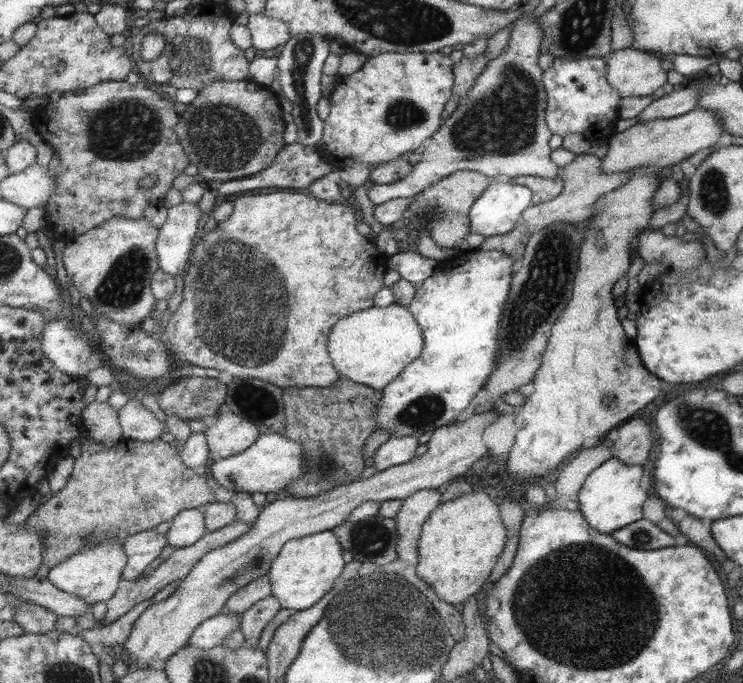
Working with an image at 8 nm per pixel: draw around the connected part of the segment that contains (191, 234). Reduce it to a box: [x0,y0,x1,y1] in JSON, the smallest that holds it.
[157,203,207,274]

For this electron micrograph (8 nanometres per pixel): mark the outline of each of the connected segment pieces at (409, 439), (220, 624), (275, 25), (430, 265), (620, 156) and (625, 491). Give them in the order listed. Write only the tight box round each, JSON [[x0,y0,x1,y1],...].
[[372,436,418,473],[187,614,242,650],[247,13,290,50],[390,251,439,287],[600,108,723,174],[577,458,648,535]]

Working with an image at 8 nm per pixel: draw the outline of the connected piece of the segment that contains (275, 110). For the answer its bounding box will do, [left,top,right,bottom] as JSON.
[174,80,284,181]

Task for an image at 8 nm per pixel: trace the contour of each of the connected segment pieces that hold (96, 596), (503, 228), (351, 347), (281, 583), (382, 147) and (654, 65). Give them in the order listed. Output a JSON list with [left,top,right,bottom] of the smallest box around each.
[[49,540,128,605],[469,182,533,237],[328,303,425,391],[269,530,344,612],[316,51,456,169],[606,48,666,98]]

